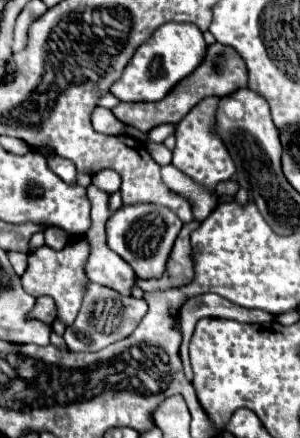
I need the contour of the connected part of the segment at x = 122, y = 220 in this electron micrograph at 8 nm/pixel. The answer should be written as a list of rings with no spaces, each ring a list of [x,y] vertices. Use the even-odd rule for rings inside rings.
[[[133,204],[121,206],[107,220],[107,244],[113,252],[117,252],[137,274],[141,280],[161,278],[167,270],[173,244],[179,236],[183,222],[169,210],[157,204]]]

